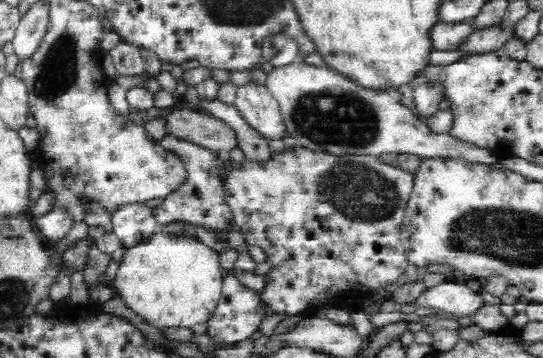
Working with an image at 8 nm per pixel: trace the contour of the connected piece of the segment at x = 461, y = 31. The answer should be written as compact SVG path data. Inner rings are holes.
M476 19L462 22L438 22L432 28L433 49L438 51L456 51L465 45L469 37L478 30Z

